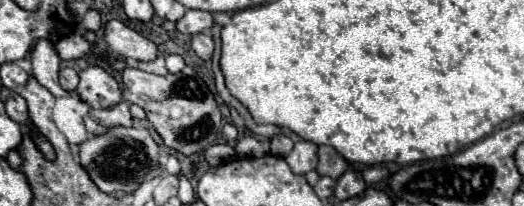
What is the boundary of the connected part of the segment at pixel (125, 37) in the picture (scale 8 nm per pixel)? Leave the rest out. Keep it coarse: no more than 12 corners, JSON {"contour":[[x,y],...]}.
{"contour":[[120,20],[104,34],[108,48],[124,58],[152,62],[158,46]]}

